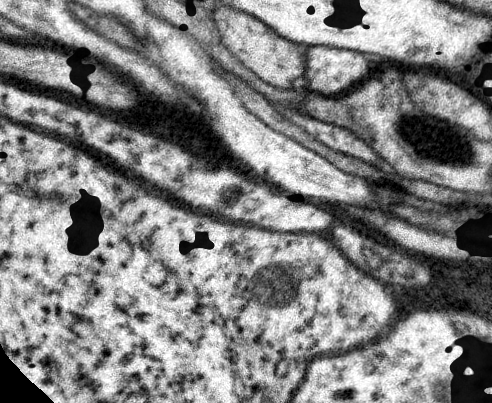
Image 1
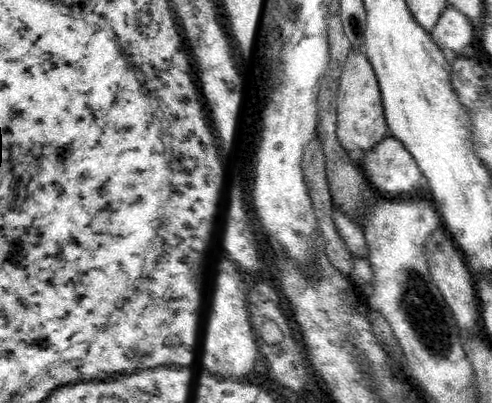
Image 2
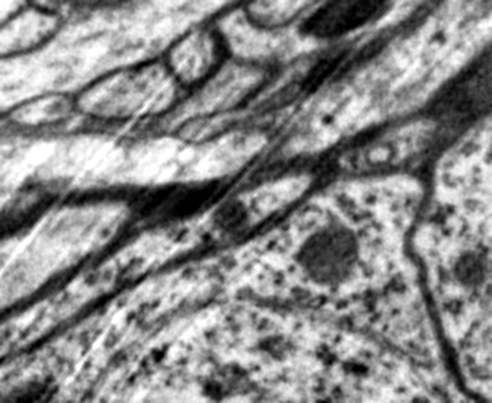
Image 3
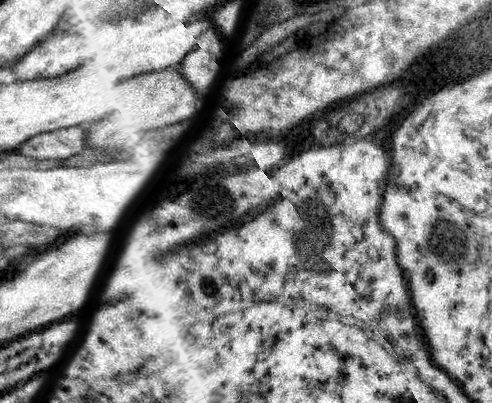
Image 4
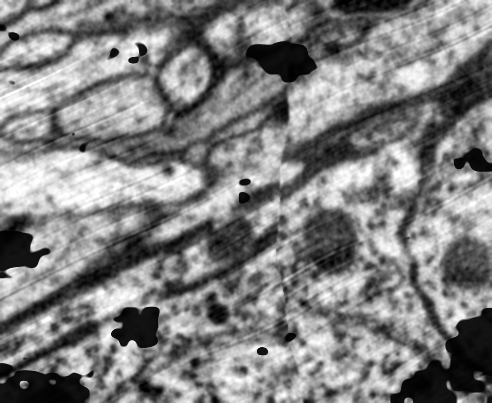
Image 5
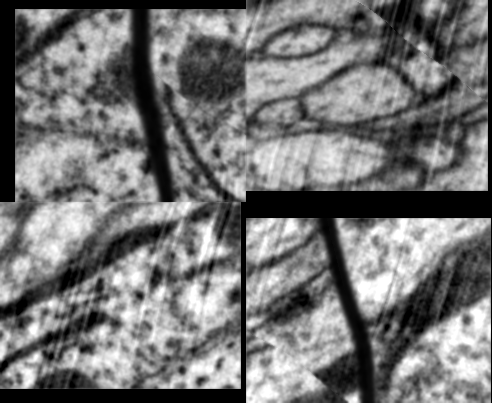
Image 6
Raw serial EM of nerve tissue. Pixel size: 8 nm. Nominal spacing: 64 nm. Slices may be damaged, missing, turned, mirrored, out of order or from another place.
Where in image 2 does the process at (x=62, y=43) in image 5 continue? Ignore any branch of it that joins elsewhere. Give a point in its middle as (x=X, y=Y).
(x=425, y=2)

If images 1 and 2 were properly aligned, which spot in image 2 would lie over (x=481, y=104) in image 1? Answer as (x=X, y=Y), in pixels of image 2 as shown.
(x=479, y=320)

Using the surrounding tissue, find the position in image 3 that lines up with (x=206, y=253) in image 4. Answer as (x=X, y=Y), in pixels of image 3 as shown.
(x=216, y=263)

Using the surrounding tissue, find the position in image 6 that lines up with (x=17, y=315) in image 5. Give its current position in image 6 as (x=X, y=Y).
(x=27, y=295)

